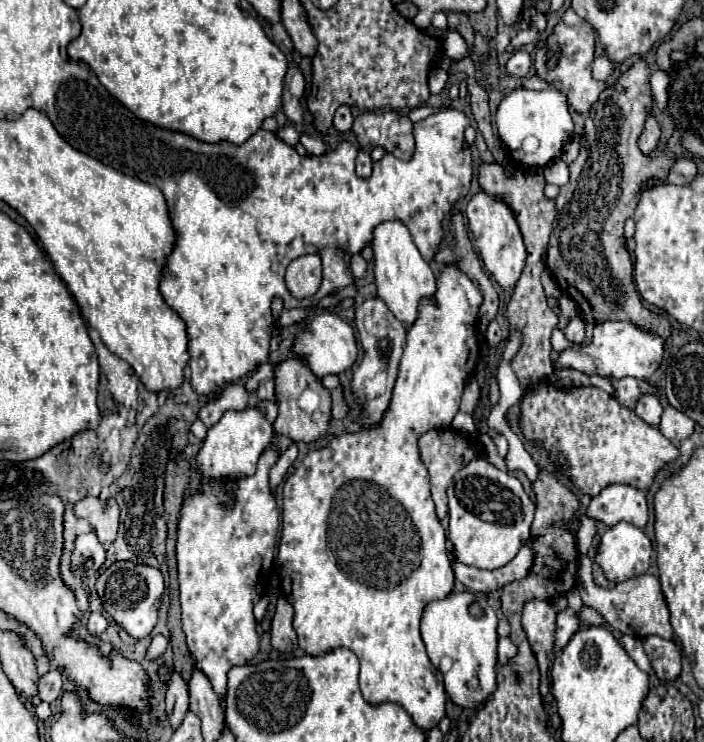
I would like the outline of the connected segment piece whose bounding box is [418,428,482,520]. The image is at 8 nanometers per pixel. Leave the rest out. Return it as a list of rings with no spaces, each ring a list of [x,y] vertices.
[[[434,428],[434,430],[428,430],[426,434],[421,436],[418,440],[418,447],[420,450],[420,457],[424,466],[428,468],[428,474],[430,474],[430,490],[432,490],[432,500],[436,504],[436,514],[438,514],[438,520],[444,520],[448,516],[448,502],[446,502],[446,488],[448,484],[452,482],[454,474],[464,468],[470,460],[474,458],[482,458],[480,454],[480,448],[478,444],[470,438],[464,438],[464,434],[458,434],[458,432],[452,432],[452,430],[442,430],[442,428]]]

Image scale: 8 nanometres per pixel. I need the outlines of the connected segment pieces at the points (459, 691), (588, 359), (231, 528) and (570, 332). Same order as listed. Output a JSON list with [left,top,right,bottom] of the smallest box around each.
[[420,590,496,708],[556,322,664,380],[178,442,280,700],[564,318,586,344]]

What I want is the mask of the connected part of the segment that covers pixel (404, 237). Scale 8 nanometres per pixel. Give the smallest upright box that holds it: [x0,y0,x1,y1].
[372,220,436,326]

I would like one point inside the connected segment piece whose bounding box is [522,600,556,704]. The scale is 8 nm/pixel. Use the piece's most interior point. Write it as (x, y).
(538, 618)

